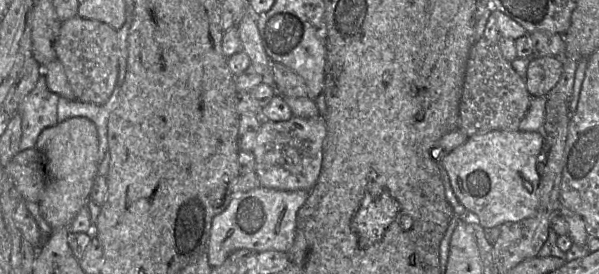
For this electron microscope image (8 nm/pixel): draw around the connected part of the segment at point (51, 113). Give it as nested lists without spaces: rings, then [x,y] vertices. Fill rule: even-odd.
[[[42,74],[35,88],[23,99],[16,112],[22,118],[20,151],[35,148],[40,133],[58,124],[59,99],[58,94],[48,89],[46,77]]]

